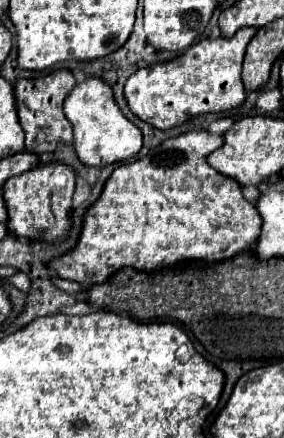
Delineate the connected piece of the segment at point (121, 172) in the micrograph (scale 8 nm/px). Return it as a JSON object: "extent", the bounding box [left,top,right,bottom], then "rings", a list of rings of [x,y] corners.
{"extent":[48,131,260,285],"rings":[[[190,131],[180,137],[168,139],[142,159],[124,163],[112,171],[100,197],[86,209],[82,233],[76,247],[48,263],[48,267],[64,279],[72,279],[80,285],[102,283],[112,271],[120,267],[134,267],[138,271],[156,271],[176,265],[180,261],[224,261],[240,251],[248,251],[256,245],[260,235],[260,215],[250,201],[240,193],[240,185],[218,173],[206,163],[206,155],[216,151],[224,143],[222,135],[210,135],[206,131]]]}

